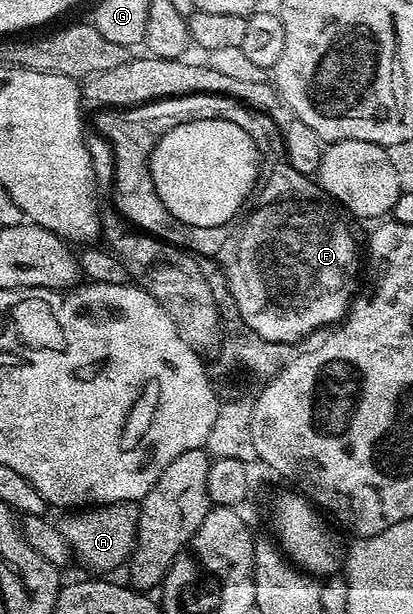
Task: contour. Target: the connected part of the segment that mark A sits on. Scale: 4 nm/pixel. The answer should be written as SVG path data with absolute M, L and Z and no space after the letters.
M119 501L109 505L94 505L91 507L76 507L64 518L59 518L58 533L63 541L69 544L75 560L89 565L93 574L108 575L111 569L116 569L131 558L136 546L138 535L138 515L140 506L134 501Z

